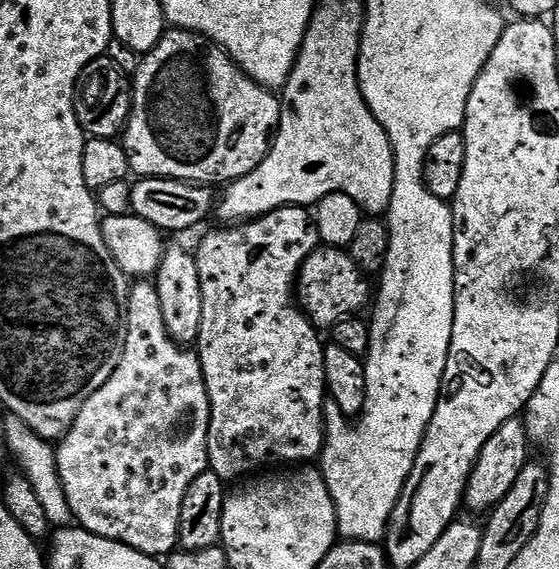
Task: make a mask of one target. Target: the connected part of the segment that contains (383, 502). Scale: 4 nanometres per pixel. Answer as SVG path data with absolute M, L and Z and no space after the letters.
M391 147L395 156L395 182L393 183L393 195L391 202L385 214L387 230L389 231L389 255L385 259L385 267L377 281L377 292L373 297L373 309L375 305L375 322L370 322L371 347L369 356L366 358L367 366L367 398L362 413L352 424L340 408L335 403L328 400L324 406L324 446L321 454L321 472L325 483L329 487L329 495L335 504L337 511L337 527L339 528L339 537L348 541L370 541L379 543L386 538L387 524L393 515L393 507L397 507L397 499L407 482L409 471L413 471L413 463L419 454L419 448L423 442L425 431L433 419L433 411L437 407L441 390L444 388L443 372L445 363L449 355L449 343L453 339L453 315L455 314L455 268L453 267L453 215L451 214L450 204L427 190L423 183L423 165L407 165L407 153L399 153L399 148Z

